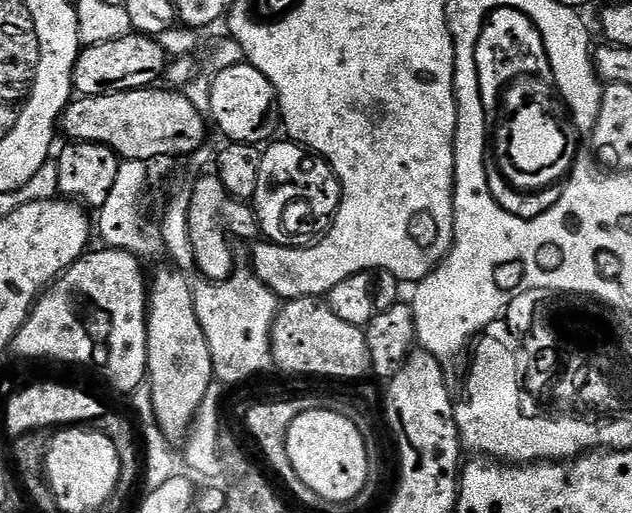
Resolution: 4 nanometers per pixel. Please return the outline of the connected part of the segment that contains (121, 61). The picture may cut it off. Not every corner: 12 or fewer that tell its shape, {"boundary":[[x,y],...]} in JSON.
{"boundary":[[132,33],[84,46],[80,96],[136,91],[164,78],[169,56]]}

